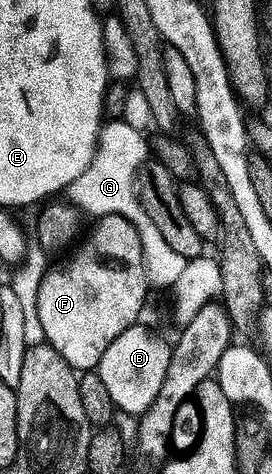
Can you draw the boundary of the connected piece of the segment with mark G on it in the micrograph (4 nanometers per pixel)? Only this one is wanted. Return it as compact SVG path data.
M122 120L116 122L106 121L101 127L101 141L97 143L97 154L93 163L71 184L67 191L67 198L72 205L86 215L97 214L104 216L114 214L123 216L139 232L139 240L143 244L143 256L145 257L145 271L150 287L154 291L170 291L179 280L179 276L186 271L190 259L179 256L167 244L163 232L155 225L155 220L147 216L147 212L141 206L141 199L137 197L137 176L142 166L150 161L149 142L146 135Z

